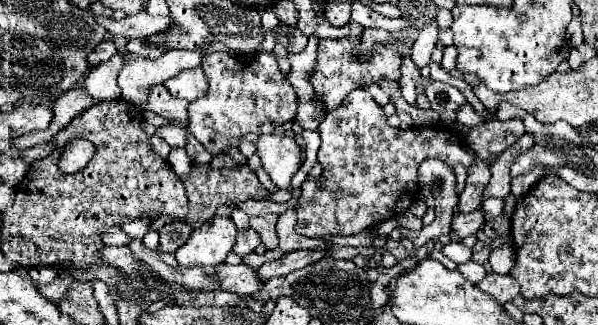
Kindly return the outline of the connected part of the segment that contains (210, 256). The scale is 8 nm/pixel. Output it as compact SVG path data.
M214 215L198 231L192 231L188 241L176 251L180 267L218 265L226 259L236 241L236 225L232 219Z

